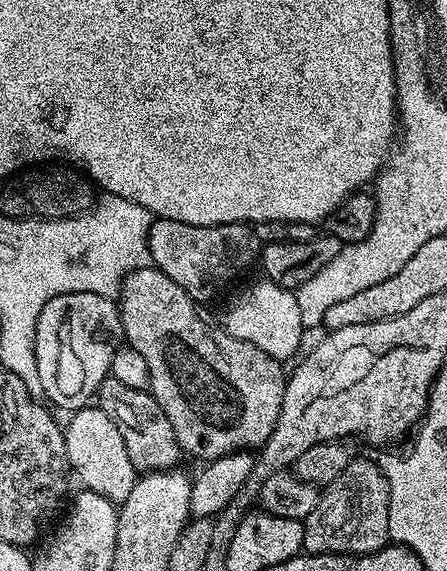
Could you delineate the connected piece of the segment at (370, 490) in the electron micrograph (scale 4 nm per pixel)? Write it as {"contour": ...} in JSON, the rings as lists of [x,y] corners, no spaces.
{"contour":[[[357,457],[337,481],[322,488],[317,505],[307,519],[302,520],[303,551],[309,555],[372,555],[388,546],[389,533],[389,481],[383,475],[382,466],[371,459]]]}

